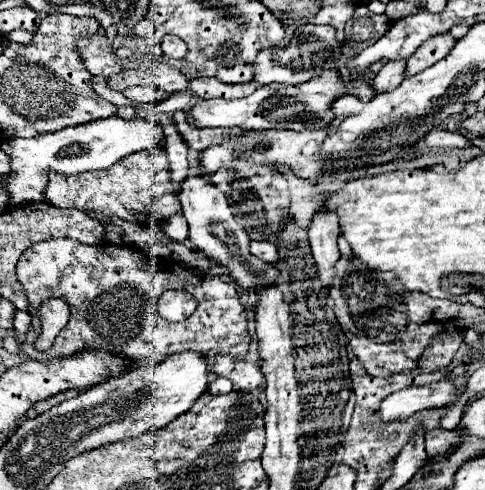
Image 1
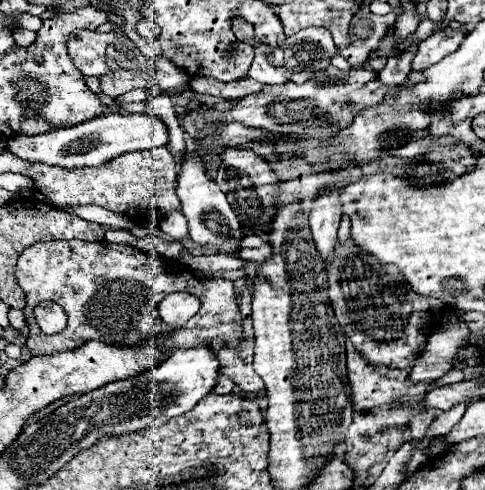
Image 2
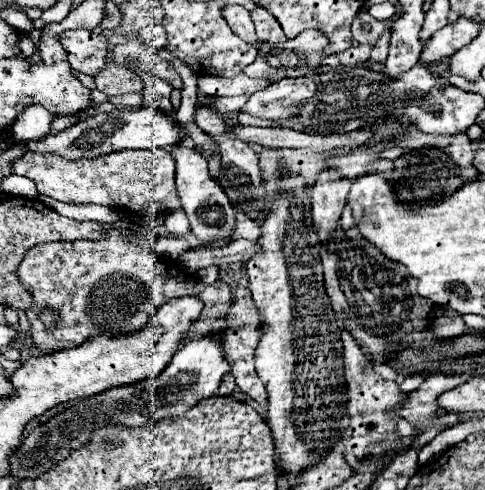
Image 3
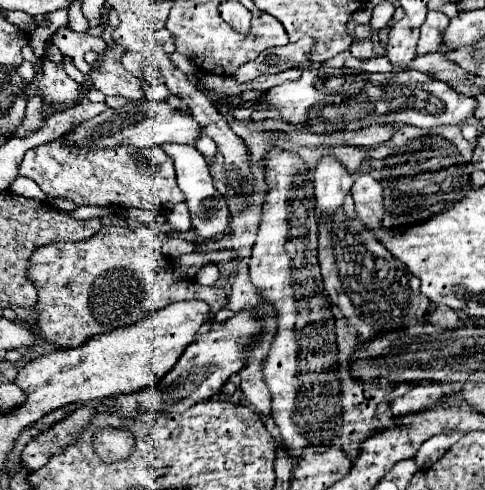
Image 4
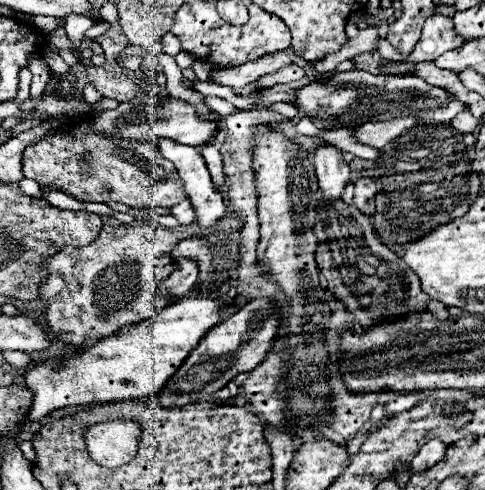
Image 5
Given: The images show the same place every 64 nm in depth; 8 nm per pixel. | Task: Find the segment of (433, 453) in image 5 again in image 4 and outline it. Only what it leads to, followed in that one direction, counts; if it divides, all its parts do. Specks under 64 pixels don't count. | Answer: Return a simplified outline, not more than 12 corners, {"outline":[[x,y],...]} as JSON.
{"outline":[[446,432],[428,438],[416,454],[418,468],[428,468],[464,436]]}

